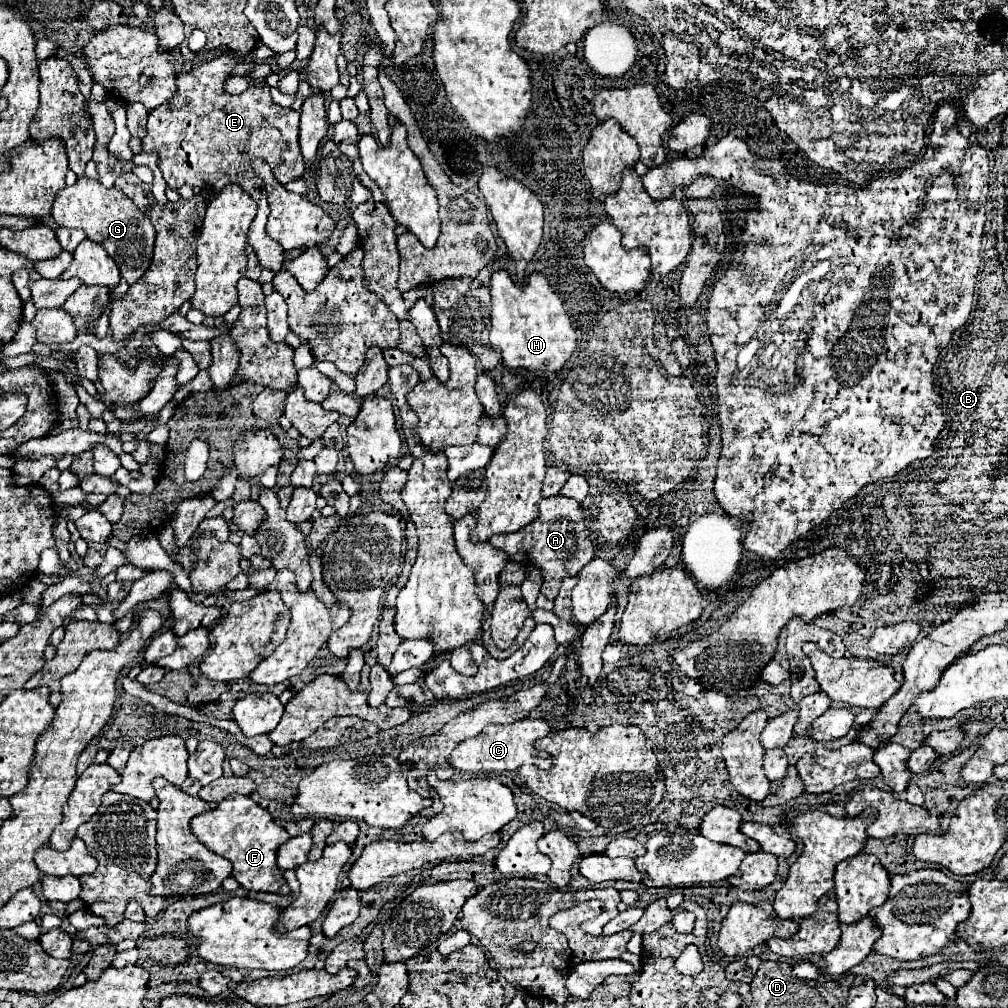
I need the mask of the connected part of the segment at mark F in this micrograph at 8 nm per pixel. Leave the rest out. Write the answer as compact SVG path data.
M234 793L234 795L226 797L216 809L196 815L190 821L190 827L192 827L194 835L198 835L198 839L202 843L206 843L206 847L210 847L210 851L226 857L234 865L232 877L244 889L278 893L278 895L290 893L290 887L288 887L286 879L282 877L282 871L276 865L276 851L282 843L286 843L286 839L290 835L284 827L280 827L272 819L268 809L260 807L250 797Z

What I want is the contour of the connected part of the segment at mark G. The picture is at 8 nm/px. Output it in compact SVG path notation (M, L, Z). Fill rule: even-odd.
M78 177L74 185L58 191L52 207L52 219L60 227L82 229L88 235L88 239L102 245L120 267L120 275L130 285L136 283L150 265L156 235L154 227L150 219L134 203L130 203L130 199L126 199L126 195L122 195L122 191L118 191L116 187L108 189L96 179Z

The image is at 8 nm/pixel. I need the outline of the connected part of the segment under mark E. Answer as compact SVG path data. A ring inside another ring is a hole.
M230 55L216 57L192 71L178 73L176 95L158 105L148 115L146 137L142 139L144 153L158 153L158 167L164 181L172 189L184 185L192 189L222 189L228 183L238 183L258 205L258 213L248 231L248 243L256 251L260 267L272 271L282 269L282 247L266 235L268 201L262 191L262 179L254 173L252 161L264 159L274 177L286 185L304 175L306 165L298 145L298 123L300 113L294 109L278 107L270 97L268 85L252 85L240 95L224 91L224 83L232 77L236 59ZM216 179L216 185L212 183Z

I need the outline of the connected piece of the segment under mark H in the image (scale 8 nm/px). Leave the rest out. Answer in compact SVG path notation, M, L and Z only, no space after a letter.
M496 271L490 281L490 295L492 295L492 329L490 329L490 345L502 353L502 361L506 367L524 367L532 371L561 371L562 365L572 357L577 349L576 333L572 328L570 316L566 313L560 297L548 283L542 273L532 273L526 285L518 287L508 271Z

